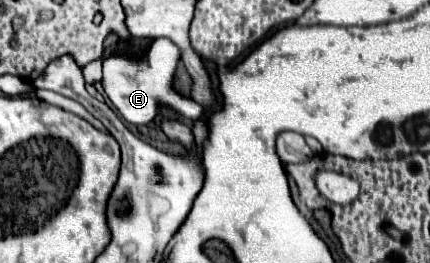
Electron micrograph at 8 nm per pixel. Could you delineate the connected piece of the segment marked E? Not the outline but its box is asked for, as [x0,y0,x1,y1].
[103,38,203,126]

